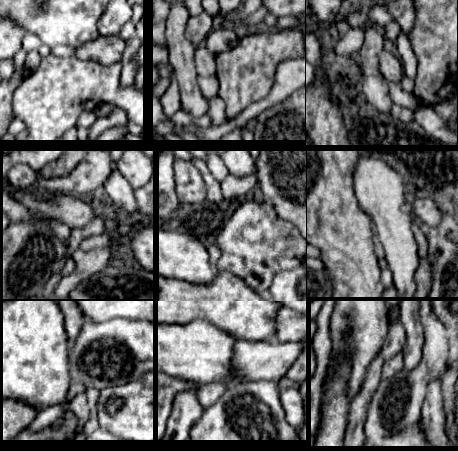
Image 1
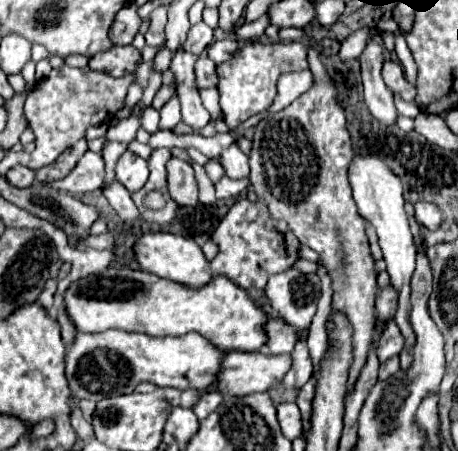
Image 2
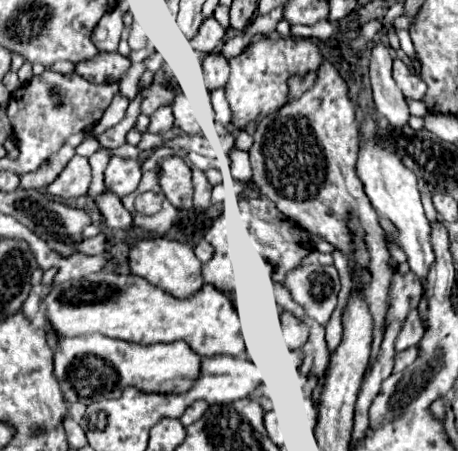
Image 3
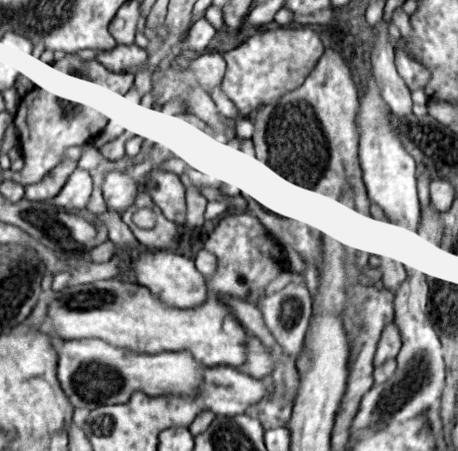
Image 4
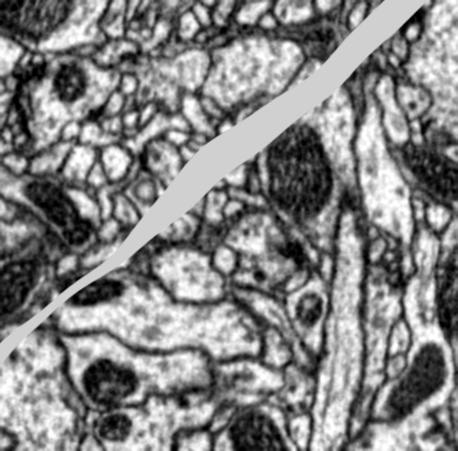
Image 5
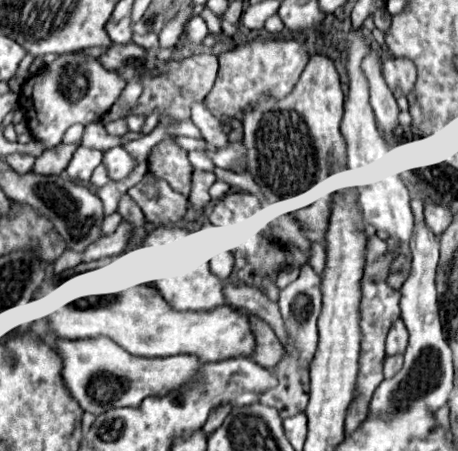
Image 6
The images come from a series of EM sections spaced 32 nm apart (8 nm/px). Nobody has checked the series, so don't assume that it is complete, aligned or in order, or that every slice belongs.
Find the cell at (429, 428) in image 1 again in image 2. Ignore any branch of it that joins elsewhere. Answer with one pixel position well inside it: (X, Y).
(427, 415)

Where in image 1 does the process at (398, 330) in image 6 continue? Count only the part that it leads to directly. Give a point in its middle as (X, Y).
(397, 338)

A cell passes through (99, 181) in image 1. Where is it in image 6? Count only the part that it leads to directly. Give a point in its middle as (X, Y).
(85, 160)

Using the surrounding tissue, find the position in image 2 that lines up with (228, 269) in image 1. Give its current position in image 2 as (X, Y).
(222, 268)

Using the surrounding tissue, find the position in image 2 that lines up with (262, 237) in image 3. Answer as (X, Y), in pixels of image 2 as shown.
(251, 241)

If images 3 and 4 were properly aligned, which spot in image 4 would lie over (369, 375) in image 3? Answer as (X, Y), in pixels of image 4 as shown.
(346, 395)

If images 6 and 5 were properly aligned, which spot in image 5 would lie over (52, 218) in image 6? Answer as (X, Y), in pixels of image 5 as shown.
(50, 221)

